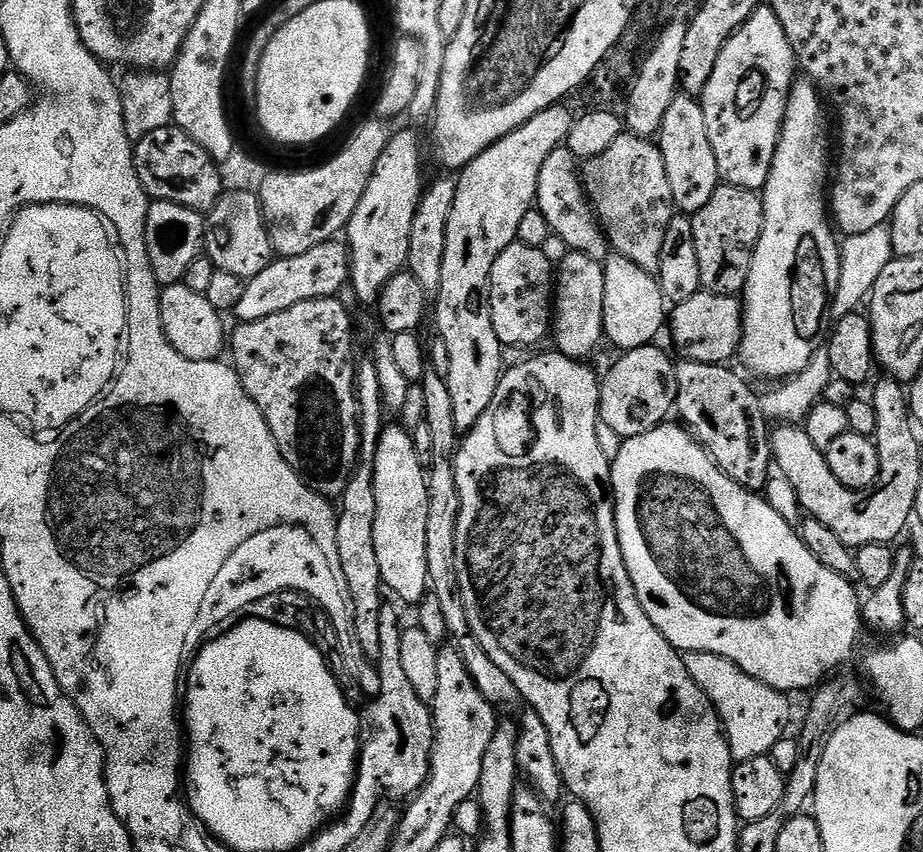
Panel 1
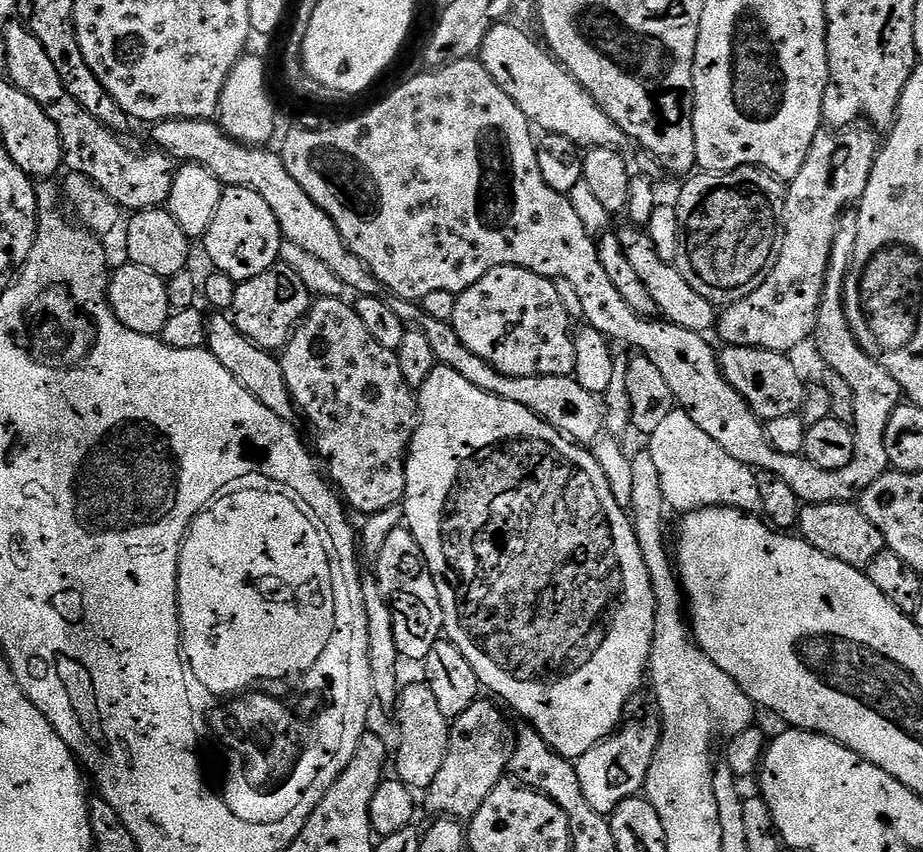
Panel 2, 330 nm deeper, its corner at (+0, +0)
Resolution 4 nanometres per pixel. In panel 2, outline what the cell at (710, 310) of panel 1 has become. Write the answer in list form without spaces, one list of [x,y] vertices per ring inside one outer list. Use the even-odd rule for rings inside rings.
[[[849,126],[839,130],[821,130],[814,138],[802,170],[798,170],[796,177],[786,184],[784,234],[780,242],[780,257],[770,278],[766,278],[754,294],[727,305],[719,313],[718,333],[725,345],[765,348],[788,354],[803,340],[813,339],[834,234],[846,209],[855,205],[866,190],[878,151],[875,135],[877,133],[871,127]]]

